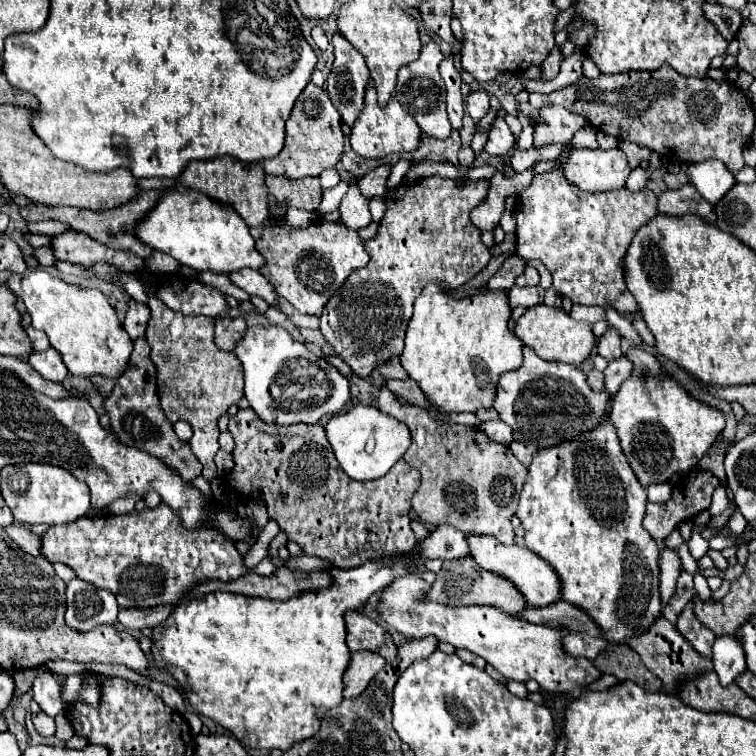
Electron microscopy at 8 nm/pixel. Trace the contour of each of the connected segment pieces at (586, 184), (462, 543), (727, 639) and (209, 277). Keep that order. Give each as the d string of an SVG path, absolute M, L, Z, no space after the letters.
M572 148L570 154L562 160L538 160L532 164L534 176L562 170L564 178L568 178L570 184L578 186L584 192L606 192L606 190L620 190L626 184L626 178L630 176L632 168L628 166L626 154L620 148L614 150L588 150L588 148Z
M438 526L422 544L420 556L416 556L416 562L424 564L430 558L442 558L442 560L456 560L468 554L466 534L456 530L454 526Z
M718 636L714 642L712 662L720 684L730 686L746 670L746 656L740 640L734 636Z
M196 272L196 278L198 278L198 280L202 280L204 284L210 284L210 286L214 286L214 288L218 288L218 290L222 290L222 292L226 292L226 294L234 296L238 302L242 302L242 300L248 300L248 298L250 298L250 294L246 294L246 292L244 292L244 290L240 290L236 284L232 284L232 282L230 282L230 278L228 278L226 274Z

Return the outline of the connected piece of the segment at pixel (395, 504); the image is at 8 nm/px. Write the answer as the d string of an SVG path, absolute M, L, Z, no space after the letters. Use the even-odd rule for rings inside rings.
M252 408L238 410L228 424L236 448L232 452L234 468L224 476L224 486L244 498L262 500L270 520L278 522L280 530L304 550L308 556L330 560L338 568L356 568L368 560L390 556L396 552L410 552L416 538L410 528L410 500L420 486L420 472L400 460L388 474L370 482L352 482L332 452L320 424L294 424L294 426L268 426Z

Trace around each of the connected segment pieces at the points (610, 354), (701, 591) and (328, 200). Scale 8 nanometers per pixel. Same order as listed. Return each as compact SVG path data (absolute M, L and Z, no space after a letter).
M608 328L608 332L598 340L598 354L602 358L606 358L608 362L610 360L616 360L622 356L622 350L620 350L620 334L616 328Z
M702 574L694 576L694 588L696 588L696 594L702 600L710 600L710 588L708 588L708 582L706 582L706 578Z
M340 182L336 188L324 190L324 198L322 198L322 204L320 204L318 212L324 216L324 214L336 210L338 204L340 204L340 200L342 200L342 182Z

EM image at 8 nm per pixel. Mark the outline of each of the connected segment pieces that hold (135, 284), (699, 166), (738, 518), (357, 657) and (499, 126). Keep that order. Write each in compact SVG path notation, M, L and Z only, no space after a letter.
M120 273L118 278L119 282L122 284L122 286L124 286L127 293L134 300L136 300L136 302L141 302L147 305L148 294L146 293L140 281L138 281L134 275L128 273Z
M720 160L688 164L686 176L710 204L716 204L736 182L734 174Z
M734 510L734 514L724 524L724 528L728 528L728 532L732 532L732 534L742 534L746 530L746 518L738 510Z
M354 652L344 672L344 698L354 698L364 692L370 680L384 668L386 660L372 652Z
M504 118L496 120L492 124L492 130L490 130L490 138L488 138L488 144L486 144L486 152L490 156L506 156L512 148L514 148L514 136L510 132L510 128L506 126Z

